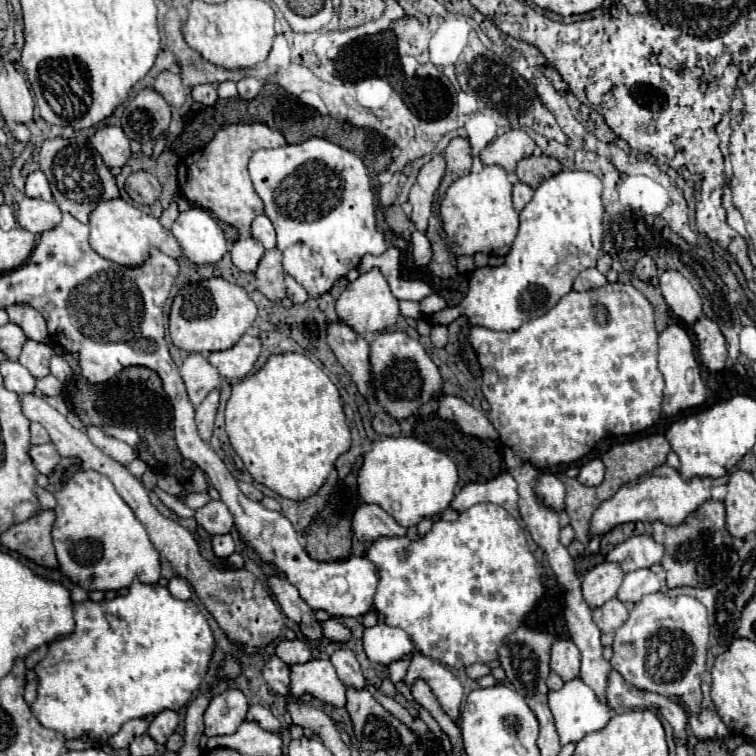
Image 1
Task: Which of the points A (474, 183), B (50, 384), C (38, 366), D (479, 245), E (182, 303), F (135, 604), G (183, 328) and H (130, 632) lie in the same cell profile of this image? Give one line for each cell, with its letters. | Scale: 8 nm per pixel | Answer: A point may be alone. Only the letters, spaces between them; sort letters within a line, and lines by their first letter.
A D
B
C
E G
F H

